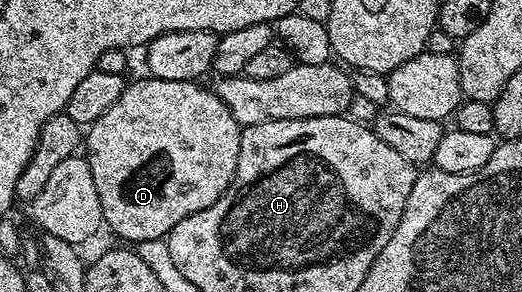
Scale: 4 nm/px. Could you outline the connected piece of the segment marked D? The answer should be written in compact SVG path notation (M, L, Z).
M144 77L130 82L119 101L93 123L88 124L83 139L84 150L102 206L104 226L118 235L118 240L136 245L152 239L165 239L179 221L207 209L229 187L239 161L242 126L231 117L216 90L209 91L200 82L163 81Z

